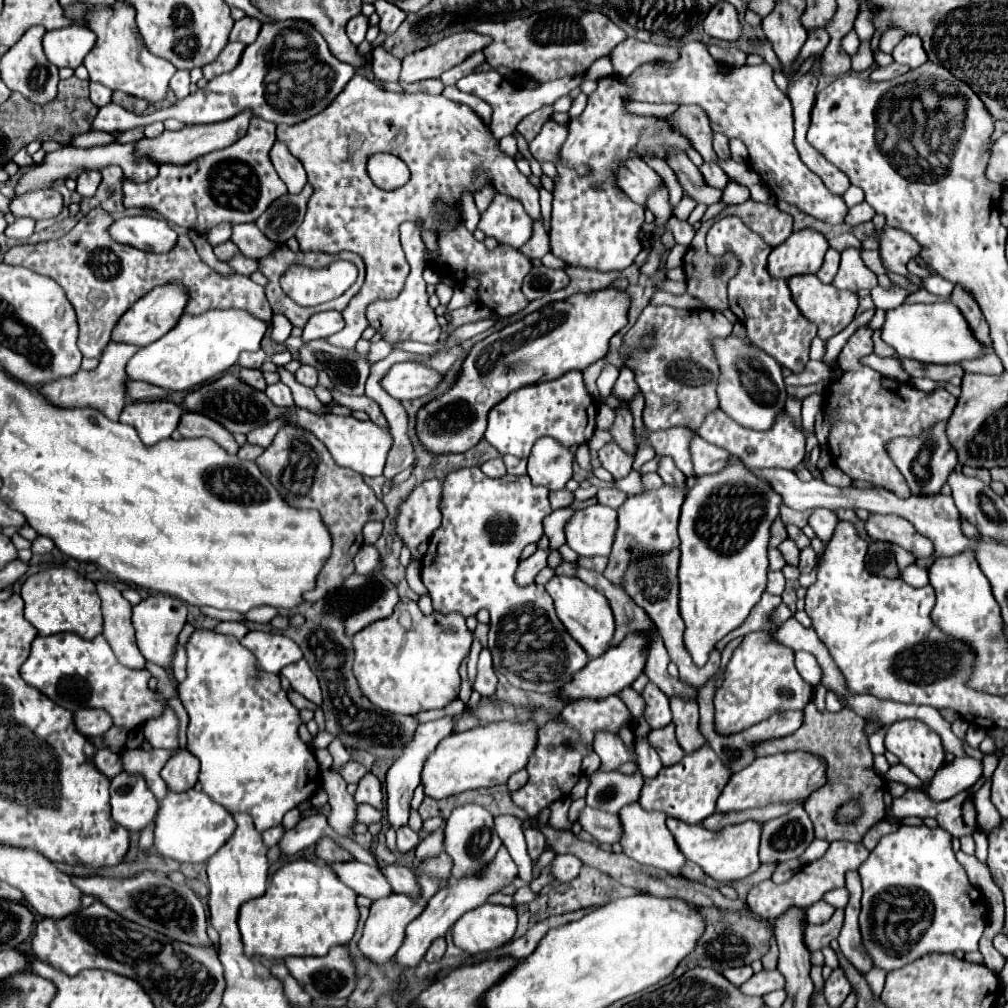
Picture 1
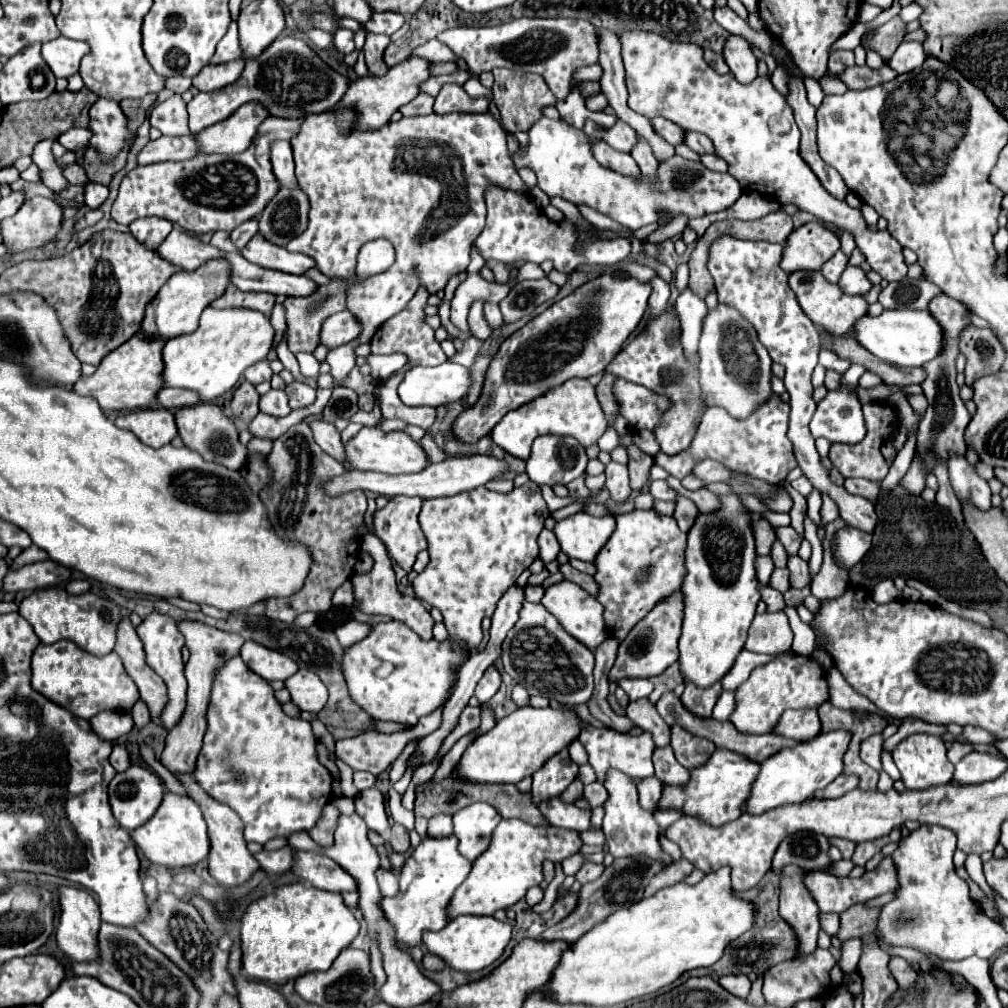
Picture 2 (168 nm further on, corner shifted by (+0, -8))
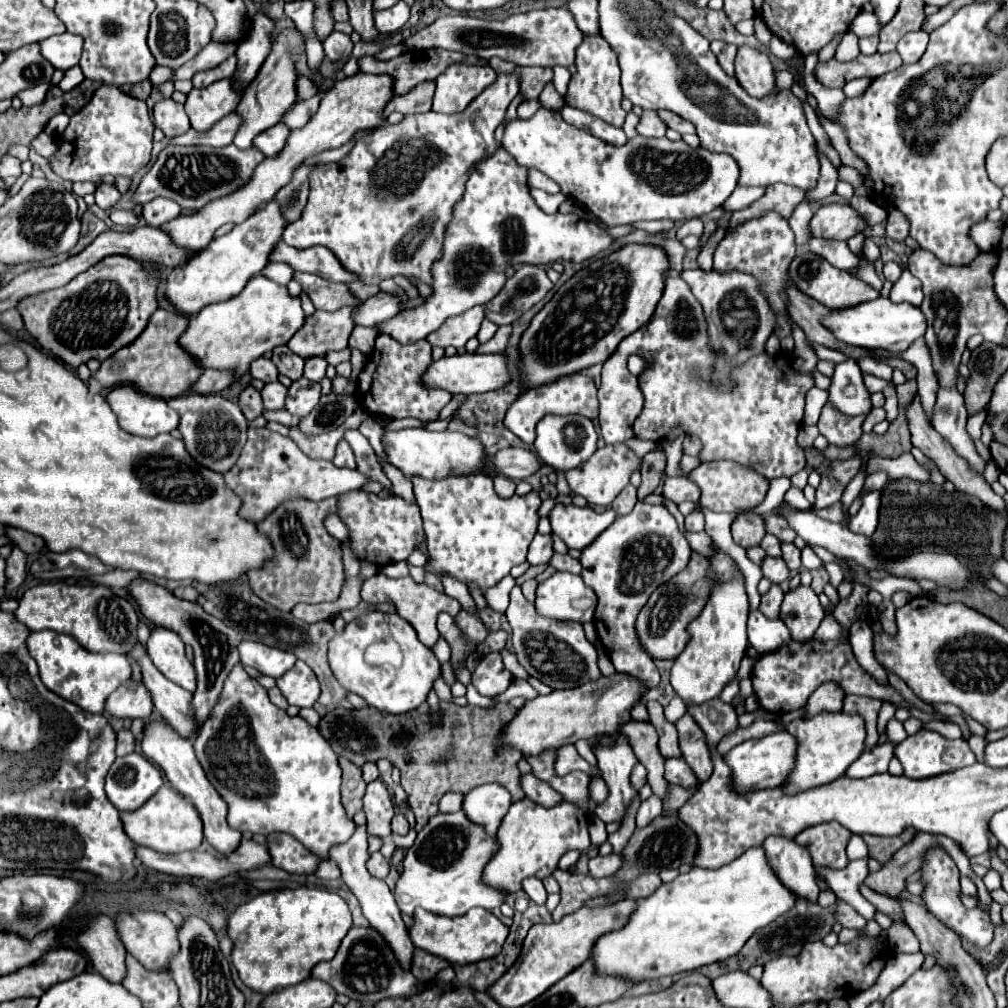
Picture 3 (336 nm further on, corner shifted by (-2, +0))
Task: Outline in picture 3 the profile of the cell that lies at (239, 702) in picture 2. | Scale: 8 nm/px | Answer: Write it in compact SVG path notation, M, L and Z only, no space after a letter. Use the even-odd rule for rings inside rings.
M235 665L229 673L225 687L219 695L217 705L213 707L207 721L201 725L195 741L195 753L199 763L203 765L207 779L223 797L229 807L227 821L237 831L249 833L273 833L283 831L299 839L309 851L313 851L321 861L329 859L329 849L333 845L345 843L355 829L353 819L347 817L341 805L341 767L337 755L329 747L329 743L321 737L317 727L311 727L305 719L289 717L283 709L275 707L269 701L267 689L259 687L255 679L251 679L241 665Z

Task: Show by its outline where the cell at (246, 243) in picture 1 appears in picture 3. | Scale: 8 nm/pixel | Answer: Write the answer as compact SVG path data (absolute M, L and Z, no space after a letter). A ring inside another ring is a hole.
M283 241L277 243L275 251L271 253L269 261L283 261L293 265L297 271L321 275L327 281L335 283L353 283L359 281L357 273L347 271L339 259L325 247L309 247L309 249L295 249L285 245Z

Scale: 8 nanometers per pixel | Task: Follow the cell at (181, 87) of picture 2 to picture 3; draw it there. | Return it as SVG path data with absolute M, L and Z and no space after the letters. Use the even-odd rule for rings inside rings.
M155 65L155 67L151 69L151 75L149 75L149 79L151 79L153 85L161 85L161 83L165 83L169 77L171 77L171 69L167 69L167 67L159 67L159 65Z

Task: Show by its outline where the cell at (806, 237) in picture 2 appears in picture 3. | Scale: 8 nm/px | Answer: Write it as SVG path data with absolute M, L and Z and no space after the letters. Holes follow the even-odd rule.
M847 203L821 205L811 219L811 235L837 241L847 241L855 233L861 233L865 227L867 221Z

